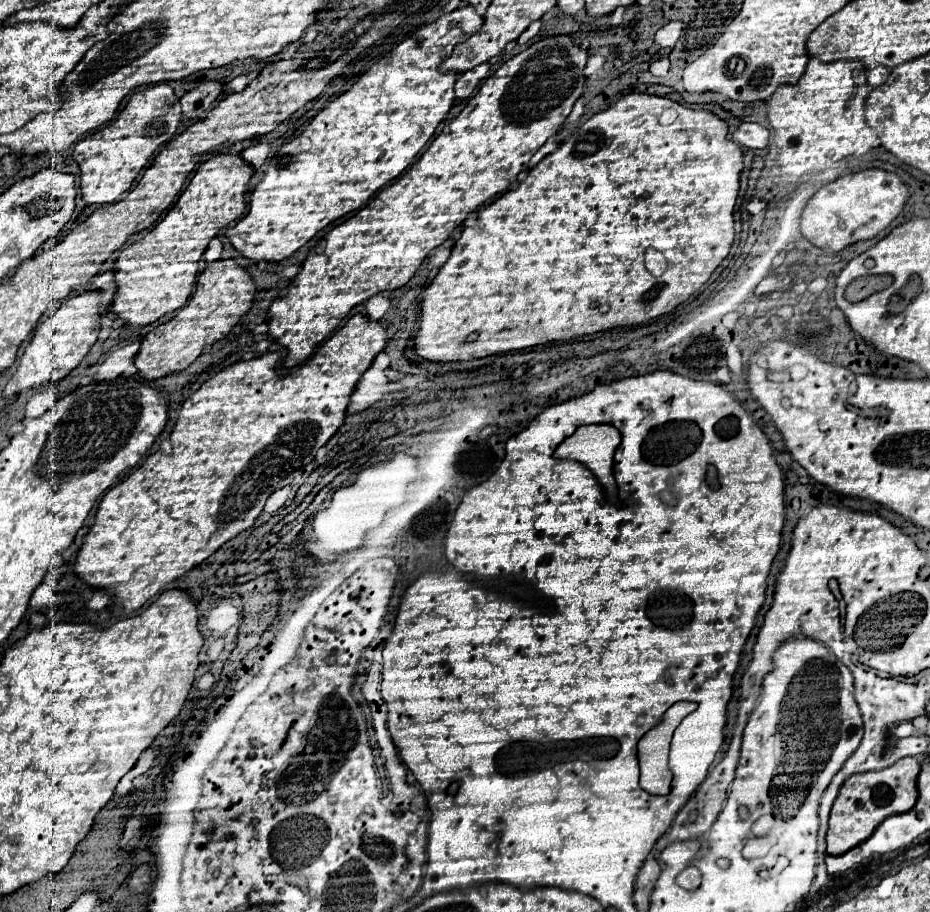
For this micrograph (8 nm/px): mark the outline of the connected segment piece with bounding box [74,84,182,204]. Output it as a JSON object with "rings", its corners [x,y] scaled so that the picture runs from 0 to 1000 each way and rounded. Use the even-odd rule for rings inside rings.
{"rings":[[[181,92],[157,94],[146,99],[133,121],[101,147],[80,158],[80,175],[86,182],[86,211],[92,224],[125,221],[140,208],[151,186],[159,180],[161,171],[176,158],[181,158],[196,132],[194,112]]]}

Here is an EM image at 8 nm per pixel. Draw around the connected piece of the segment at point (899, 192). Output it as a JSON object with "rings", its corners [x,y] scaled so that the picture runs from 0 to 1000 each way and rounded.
{"rings":[[[933,184],[918,191],[910,191],[884,204],[871,217],[871,221],[867,224],[862,232],[860,252],[862,252],[862,259],[875,270],[890,276],[903,276],[912,268],[940,261],[951,250],[955,250],[963,241],[963,237],[970,232],[976,217],[978,217],[976,204],[961,189]]]}

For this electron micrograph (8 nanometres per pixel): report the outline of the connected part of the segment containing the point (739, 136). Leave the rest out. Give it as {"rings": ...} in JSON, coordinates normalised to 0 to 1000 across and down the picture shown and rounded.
{"rings":[[[798,134],[796,140],[787,147],[787,154],[802,162],[824,162],[826,158],[826,143],[819,136]]]}

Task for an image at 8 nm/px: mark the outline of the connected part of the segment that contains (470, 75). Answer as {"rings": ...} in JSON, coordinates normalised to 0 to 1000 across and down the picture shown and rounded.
{"rings":[[[518,68],[518,70],[510,72],[508,77],[497,79],[495,86],[490,88],[490,107],[492,110],[503,107],[514,96],[514,92],[525,83],[525,77],[527,77],[527,70],[525,68]]]}

